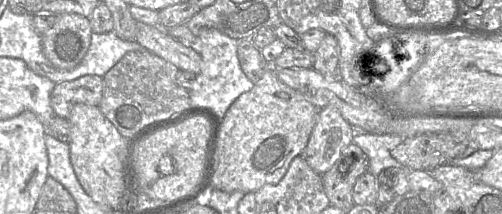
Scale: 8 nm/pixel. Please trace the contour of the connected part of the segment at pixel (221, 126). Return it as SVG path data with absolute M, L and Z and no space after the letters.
M267 64L267 67L264 70L261 78L254 85L254 87L250 91L242 93L229 107L225 116L223 118L220 118L218 121L215 144L211 153L212 164L211 171L207 180L207 194L209 194L212 189L218 189L228 193L235 191L242 191L245 193L255 192L265 184L277 184L284 177L291 161L296 156L301 155L302 151L306 147L311 132L316 123L318 111L319 110L314 105L312 105L302 94L290 88L285 83L281 82L276 75L275 69L271 65Z

